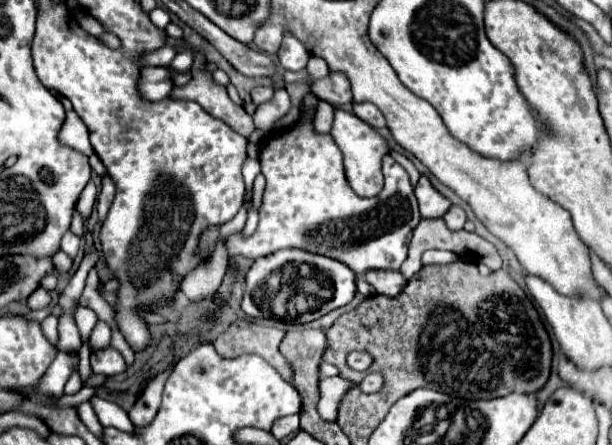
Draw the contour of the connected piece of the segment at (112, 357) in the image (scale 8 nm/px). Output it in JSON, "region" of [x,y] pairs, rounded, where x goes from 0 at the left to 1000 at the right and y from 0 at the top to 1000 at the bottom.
{"region":[[[181,778],[149,796],[149,827],[155,840],[165,840],[165,845],[191,845],[208,831],[201,800]]]}

